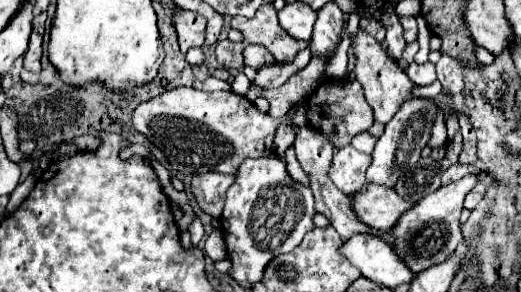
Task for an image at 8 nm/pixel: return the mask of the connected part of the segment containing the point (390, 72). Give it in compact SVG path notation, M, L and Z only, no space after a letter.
M358 29L354 33L352 51L356 57L356 65L354 65L352 73L354 73L356 81L360 81L364 93L366 93L368 105L374 109L374 123L388 123L396 115L400 105L404 105L404 101L416 99L412 95L412 89L416 85L408 79L408 75L400 67L400 63L386 53L386 47L382 43L378 43L372 35L368 35L364 29Z

